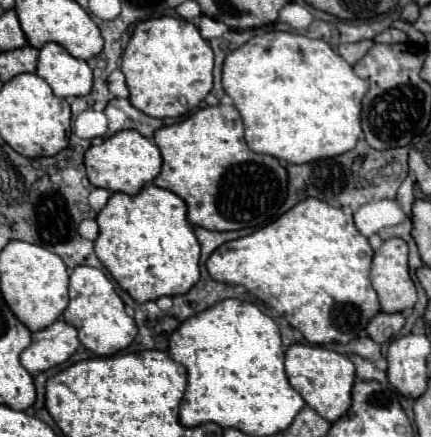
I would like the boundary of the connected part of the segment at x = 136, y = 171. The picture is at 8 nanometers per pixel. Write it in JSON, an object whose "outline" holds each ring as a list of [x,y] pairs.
{"outline":[[[122,130],[110,138],[104,138],[102,144],[90,146],[86,152],[86,172],[92,186],[106,188],[110,192],[124,192],[128,196],[136,196],[146,184],[150,184],[162,166],[162,156],[158,146],[144,138],[136,130]]]}

